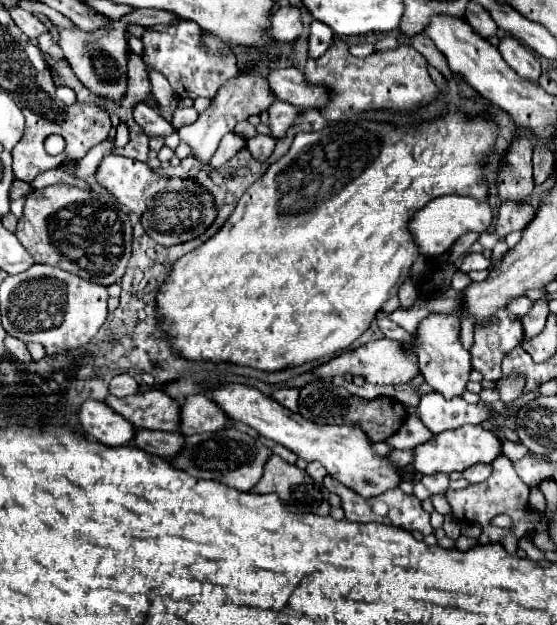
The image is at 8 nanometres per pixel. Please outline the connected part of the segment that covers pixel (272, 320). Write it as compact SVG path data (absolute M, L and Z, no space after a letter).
M450 111L442 115L440 119L432 123L424 123L420 127L394 127L388 123L358 121L358 123L336 123L316 133L298 133L290 151L280 161L272 163L266 175L262 175L262 179L258 179L258 183L254 183L246 191L246 195L242 195L242 199L238 201L238 207L234 209L226 225L210 241L206 241L192 253L172 263L170 275L166 277L166 281L162 283L156 295L158 297L156 299L158 327L166 331L172 351L188 361L200 361L200 359L212 361L212 363L230 361L242 367L276 373L276 371L304 365L308 361L314 361L324 355L332 355L336 351L350 347L370 327L372 319L376 317L380 307L388 301L388 297L392 293L398 293L398 287L410 275L410 265L418 257L418 247L410 239L408 219L434 197L442 197L450 193L468 195L474 199L488 197L488 185L484 183L484 177L482 177L482 159L492 149L494 141L496 141L496 127L490 119L482 119L482 117L466 119L462 113L456 113L456 111Z

